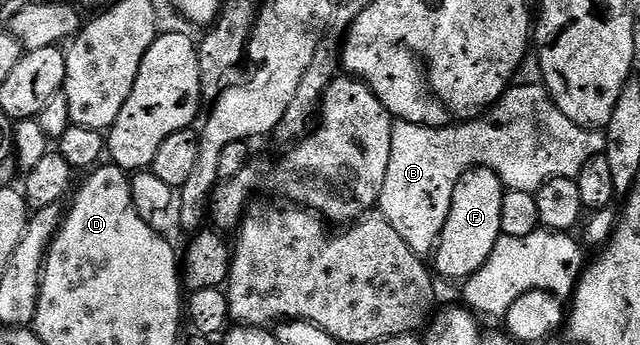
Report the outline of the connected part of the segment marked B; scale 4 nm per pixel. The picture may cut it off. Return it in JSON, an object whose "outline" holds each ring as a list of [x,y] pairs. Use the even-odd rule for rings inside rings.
{"outline":[[[525,83],[522,87],[510,86],[509,90],[485,112],[475,119],[454,123],[451,127],[421,127],[418,123],[394,122],[391,129],[391,161],[387,165],[387,181],[383,181],[383,193],[377,207],[381,218],[388,221],[391,229],[407,241],[411,249],[422,257],[432,256],[437,240],[447,225],[451,213],[451,197],[459,177],[473,167],[486,167],[501,178],[506,188],[537,192],[548,179],[567,177],[576,179],[579,169],[591,161],[591,157],[605,154],[606,132],[592,127],[575,125],[557,108],[544,86]]]}

